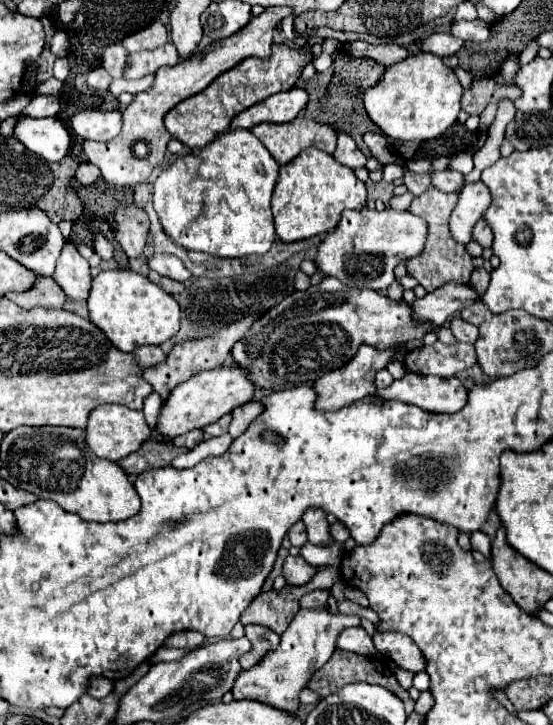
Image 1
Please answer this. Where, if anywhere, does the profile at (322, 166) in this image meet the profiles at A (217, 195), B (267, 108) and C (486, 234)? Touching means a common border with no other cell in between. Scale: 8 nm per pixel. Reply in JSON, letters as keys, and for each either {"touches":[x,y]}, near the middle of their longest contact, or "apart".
{"A":{"touches":[270,203]},"B":"apart","C":"apart"}

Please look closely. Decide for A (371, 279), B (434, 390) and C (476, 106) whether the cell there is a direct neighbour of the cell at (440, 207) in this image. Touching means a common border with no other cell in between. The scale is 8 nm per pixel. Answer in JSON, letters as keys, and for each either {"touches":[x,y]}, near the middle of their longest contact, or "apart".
{"A":{"touches":[427,234]},"B":"apart","C":"apart"}

